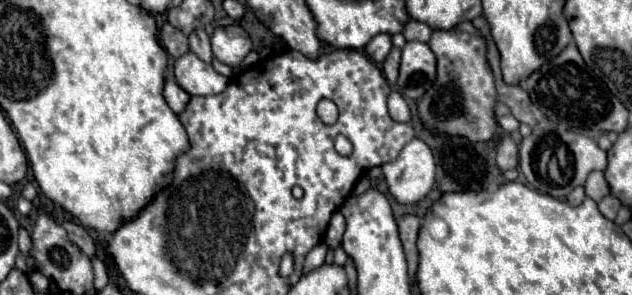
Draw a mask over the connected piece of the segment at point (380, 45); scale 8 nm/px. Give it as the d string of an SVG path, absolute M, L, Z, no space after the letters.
M378 34L378 36L374 36L374 38L366 44L364 52L366 52L374 62L380 64L380 62L386 60L390 48L392 48L392 36L390 36L390 34Z

